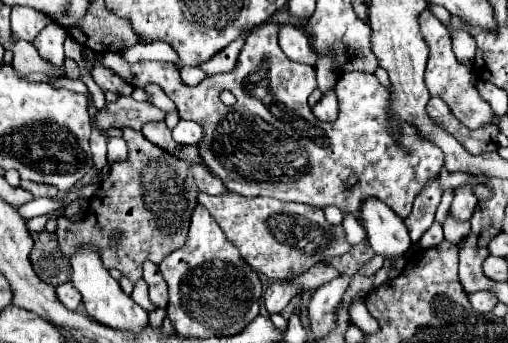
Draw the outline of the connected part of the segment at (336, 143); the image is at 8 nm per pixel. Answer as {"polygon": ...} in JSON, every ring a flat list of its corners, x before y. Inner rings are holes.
{"polygon":[[265,23,265,25,255,27,255,29,251,31,251,35,247,37,247,43,245,43,245,47,243,47,243,51,241,51,241,55,239,55,237,67,235,67,233,71,229,71,229,73,211,75,209,79,205,79,205,81,199,83,197,87,187,87,187,85,183,85,183,83,181,83,181,77,179,77,179,71,175,71,175,65,173,65,173,63,163,63,163,61,137,61,137,63,129,63,129,61,125,61,119,53,103,53,101,63,103,63,107,69,111,69,115,75,119,75,123,81,127,81,129,85,133,85,133,87,145,87,145,85,149,85,149,83,159,85,159,87,163,89,163,93,165,93,169,99,175,101,175,105,177,105,181,117,199,123,199,125,203,127,203,133,205,133,203,139,201,139,201,143,199,143,199,153,203,155,203,163,211,169,211,173,215,173,217,177,221,177,223,183,227,183,227,187,229,187,233,193,239,193,239,195,243,195,243,197,273,197,273,199,279,199,279,201,305,203,305,205,321,207,321,209,327,207,327,205,337,205,343,213,345,213,345,211,351,211,351,213,355,213,355,215,359,215,359,207,361,207,361,201,363,201,365,197,377,197,377,199,381,199,383,203,387,203,397,215,407,217,407,215,411,213,411,207,413,207,415,197,421,193,421,189,425,187,425,183,431,181,431,179,435,179,435,177,439,177,441,165,443,165,443,153,441,153,435,145,427,143,421,135,415,135,415,133,411,131,411,127,407,127,407,131,403,131,401,143,395,143,395,141,391,139,391,133,387,131,387,115,383,115,383,103,387,103,387,89,385,89,385,87,379,83,379,79,377,79,375,75,371,75,371,73,363,73,363,71,347,71,347,73,343,73,341,79,337,81,337,101,339,101,339,117,337,117,337,121,335,121,335,123,321,123,321,121,317,121,315,115,311,113,311,107,307,105,307,97,309,97,309,95,315,91,315,87,317,87,315,69,313,69,313,65,297,63,297,61,291,61,289,57,283,55,281,47,279,47,279,43,277,43,277,29,279,29,279,25,271,25,271,23],[223,89,229,89,229,91,237,97,237,103,235,103,233,107,225,107,223,103,219,103,219,93,221,93],[349,175,357,175,357,177,359,177,359,183,357,183,355,187,351,187,351,189,345,187,345,181,347,181]]}

